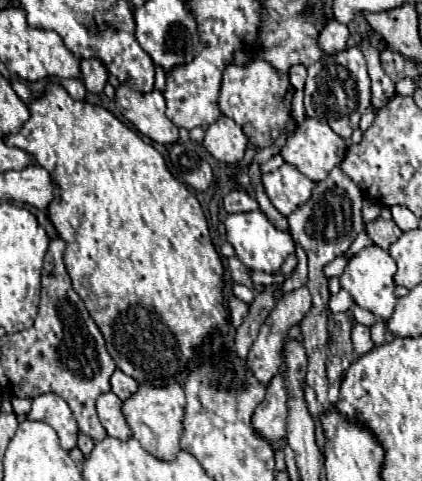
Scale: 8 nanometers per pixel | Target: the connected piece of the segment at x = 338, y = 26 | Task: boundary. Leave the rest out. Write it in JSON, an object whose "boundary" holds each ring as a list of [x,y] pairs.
{"boundary":[[[333,19],[321,31],[321,35],[319,35],[319,47],[325,53],[339,53],[339,51],[343,51],[347,47],[347,39],[349,39],[347,25],[343,25],[343,23]]]}

